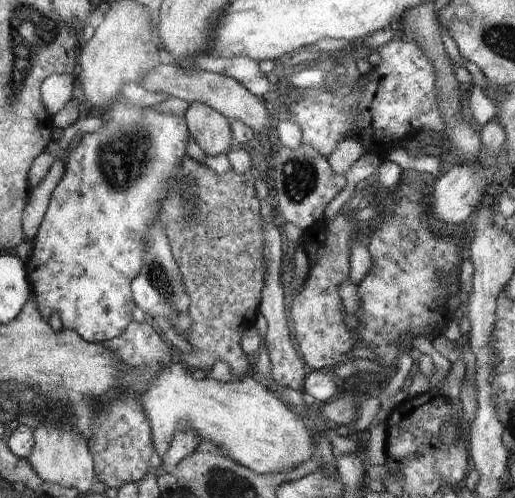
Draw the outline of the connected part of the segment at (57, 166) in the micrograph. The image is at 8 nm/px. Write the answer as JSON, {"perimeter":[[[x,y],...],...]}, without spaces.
{"perimeter":[[[55,160],[50,166],[45,179],[30,190],[29,199],[25,203],[21,219],[25,241],[33,241],[35,235],[37,235],[39,225],[41,225],[45,213],[47,213],[52,193],[63,176],[64,169],[64,160]]]}

